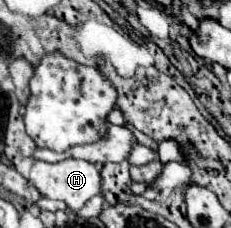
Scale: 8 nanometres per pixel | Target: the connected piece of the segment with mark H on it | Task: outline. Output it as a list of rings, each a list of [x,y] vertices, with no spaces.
[[[36,160],[32,164],[28,180],[46,198],[50,198],[50,200],[62,200],[72,210],[80,210],[92,196],[102,194],[102,176],[100,176],[100,170],[96,168],[96,164],[92,164],[88,160],[62,160],[62,162],[56,162],[56,164]]]

